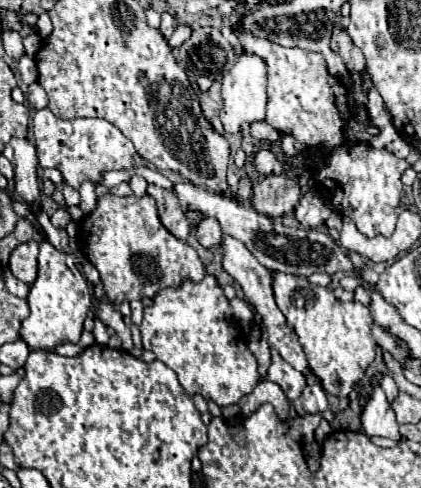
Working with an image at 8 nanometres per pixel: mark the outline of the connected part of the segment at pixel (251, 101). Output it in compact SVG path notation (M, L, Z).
M241 53L235 61L235 65L231 67L231 71L227 73L227 77L223 77L223 111L221 111L221 121L225 125L225 131L235 133L241 129L241 125L251 125L255 121L265 119L265 103L267 103L267 95L265 95L265 87L267 87L267 65L261 57L253 55L253 53Z

